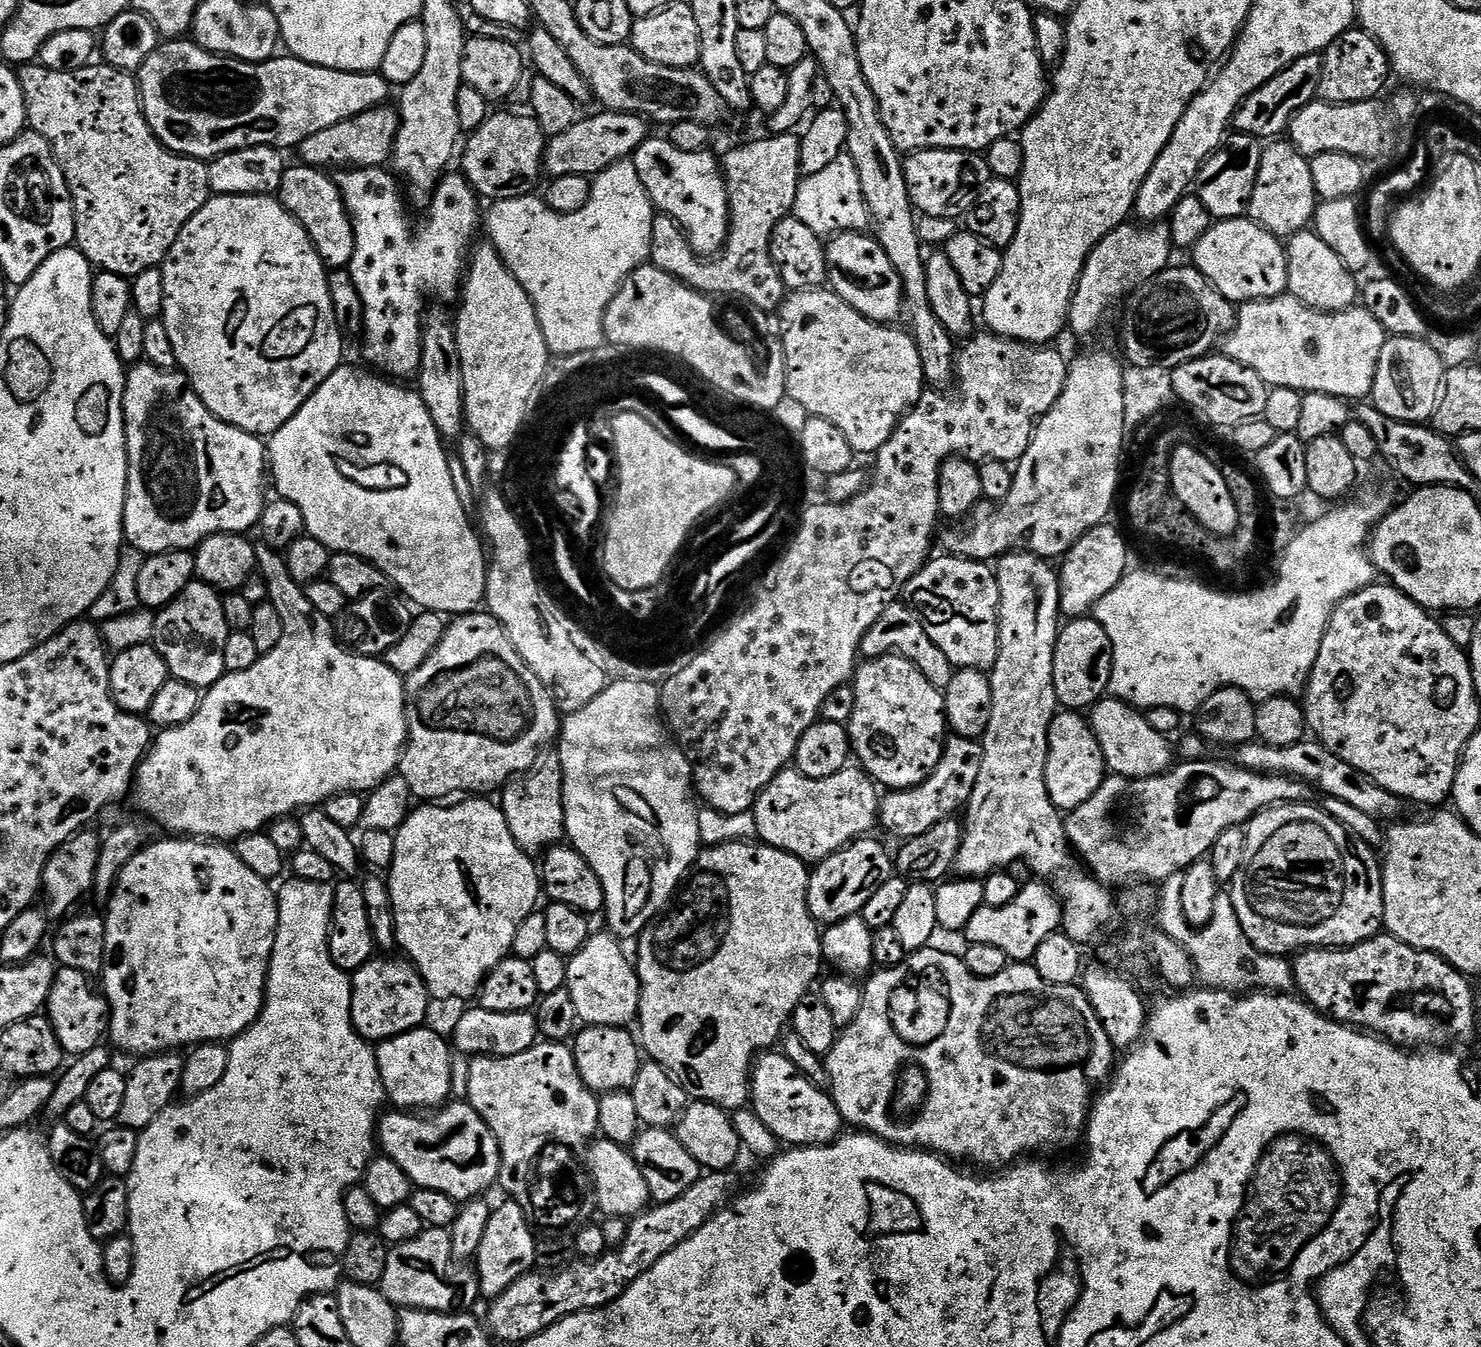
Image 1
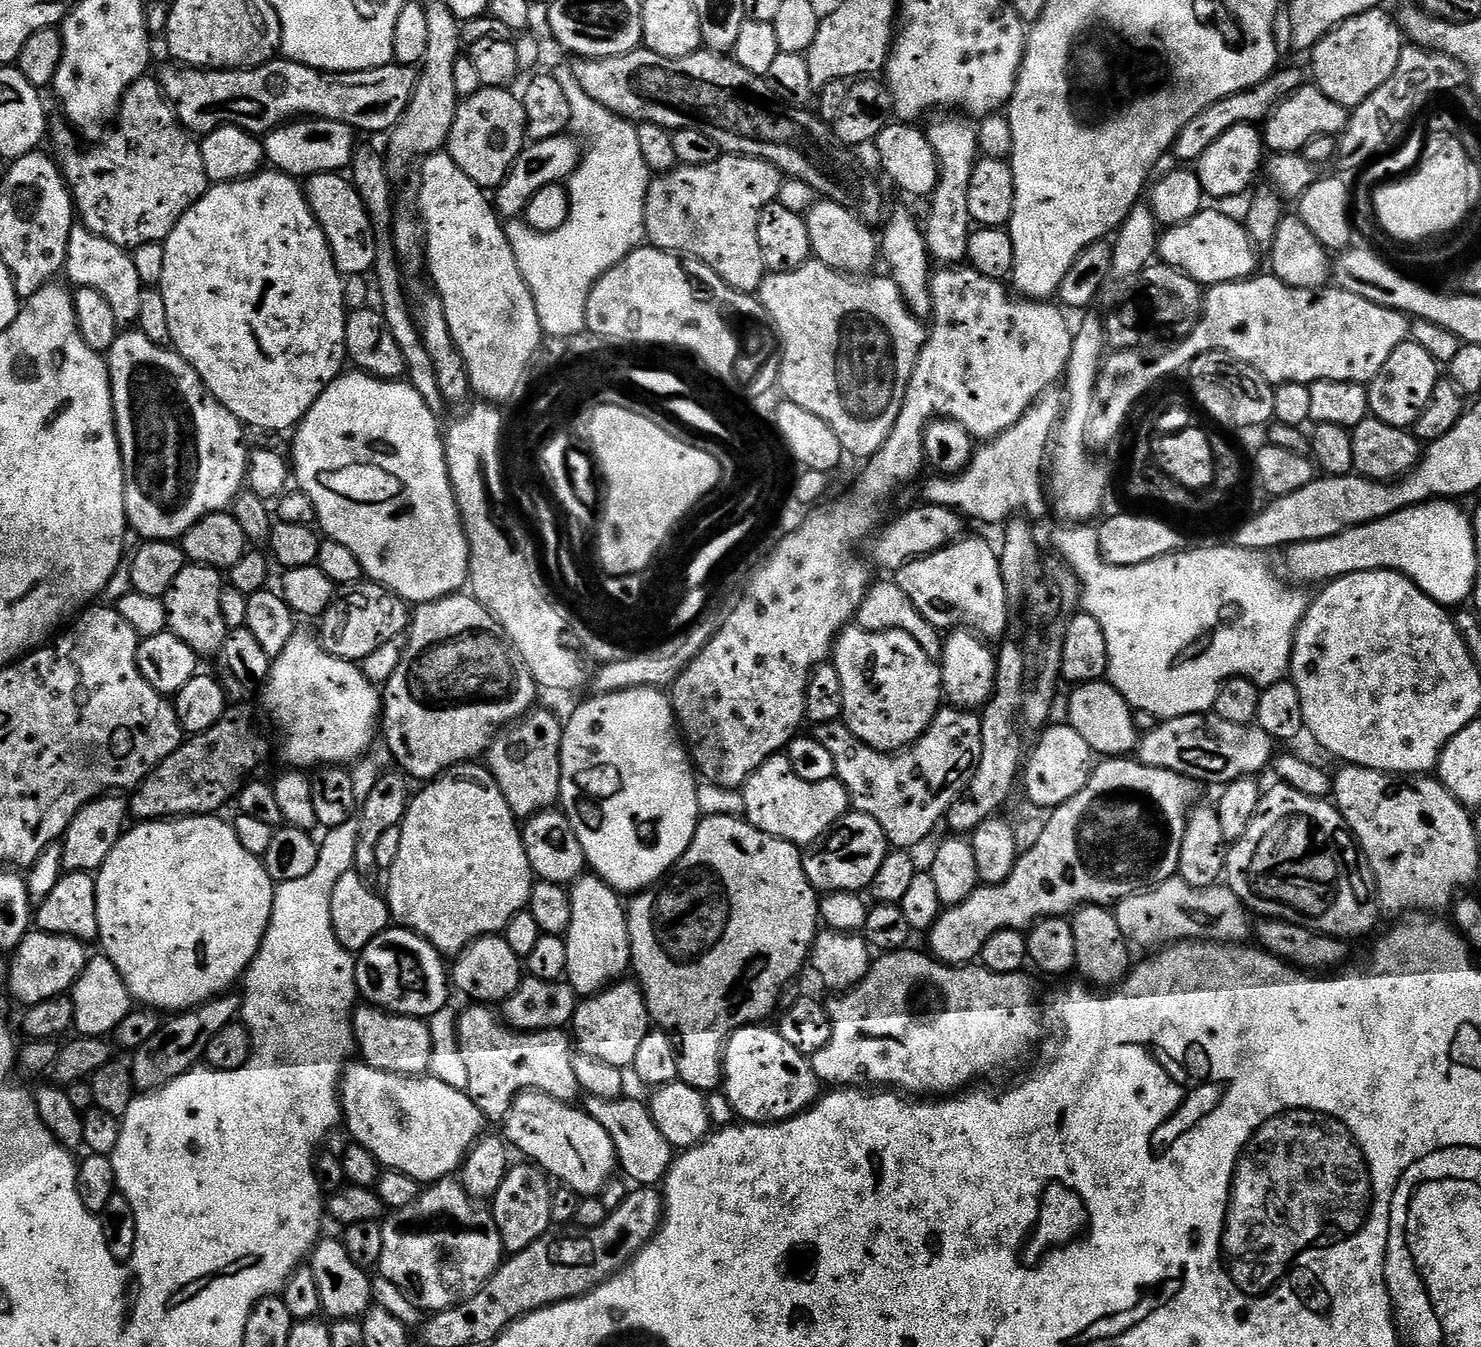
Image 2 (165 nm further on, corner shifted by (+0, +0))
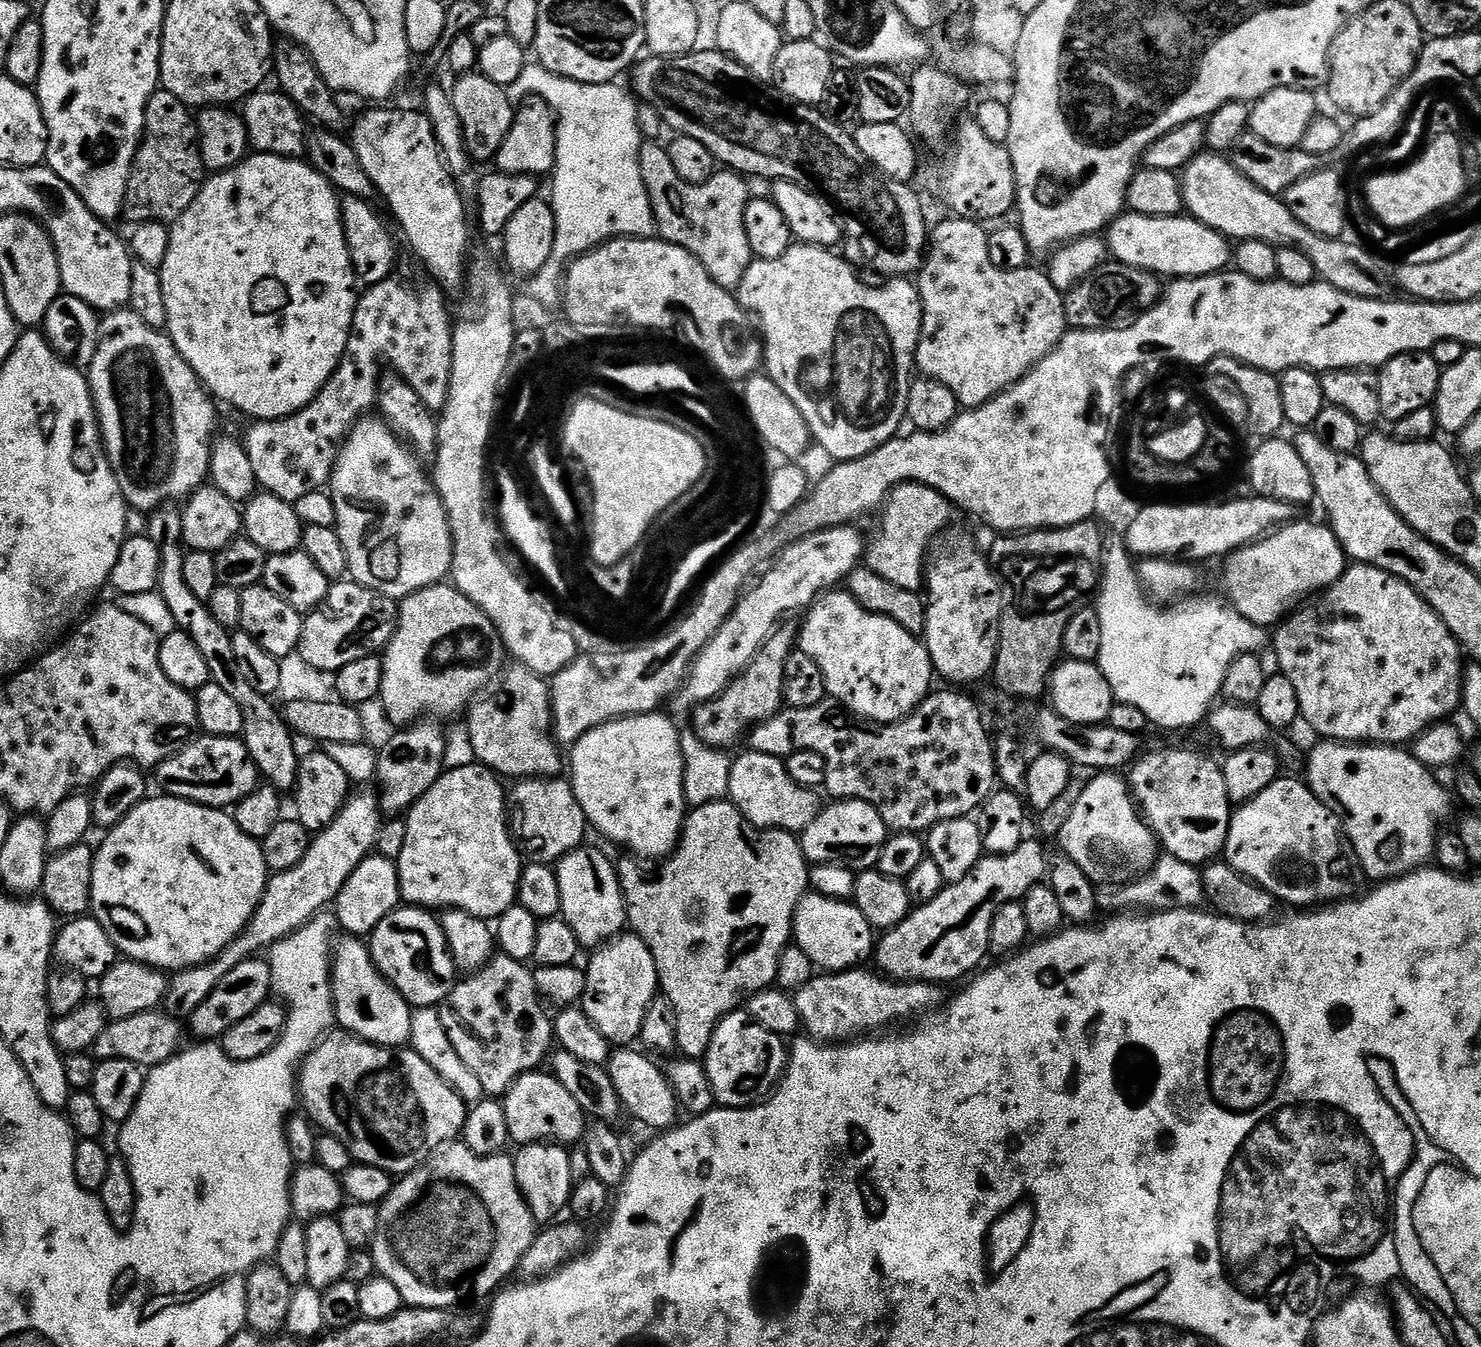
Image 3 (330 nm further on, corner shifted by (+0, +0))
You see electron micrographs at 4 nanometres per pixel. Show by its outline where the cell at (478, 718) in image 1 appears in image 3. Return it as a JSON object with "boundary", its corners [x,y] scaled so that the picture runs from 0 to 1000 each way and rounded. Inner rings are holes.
{"boundary":[[[298,432],[278,439],[269,446],[267,470],[262,476],[262,480],[259,482],[258,489],[259,500],[255,523],[259,525],[263,536],[267,537],[265,539],[275,539],[284,533],[308,532],[310,529],[311,531],[330,510],[329,508],[341,498],[342,482],[328,455],[320,450],[320,447],[317,447],[317,444],[315,444],[305,433]]]}

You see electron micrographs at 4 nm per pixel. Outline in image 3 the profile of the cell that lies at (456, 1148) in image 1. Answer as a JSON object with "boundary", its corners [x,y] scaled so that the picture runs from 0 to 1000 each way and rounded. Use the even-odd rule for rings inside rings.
{"boundary":[[[227,765],[218,770],[216,774],[211,778],[210,782],[202,791],[201,817],[204,823],[205,820],[206,823],[205,823],[205,825],[207,826],[214,838],[218,839],[222,843],[228,845],[231,848],[231,851],[234,851],[234,854],[236,854],[238,860],[241,864],[255,866],[258,869],[265,872],[278,870],[282,866],[286,863],[292,855],[299,852],[300,849],[306,849],[313,841],[317,820],[314,820],[313,815],[294,797],[293,791],[290,791],[290,788],[288,788],[284,785],[283,780],[278,779],[278,781],[277,779],[278,777],[275,777],[272,778],[259,778],[255,775],[248,775],[246,772],[242,772],[242,770],[232,765]]]}

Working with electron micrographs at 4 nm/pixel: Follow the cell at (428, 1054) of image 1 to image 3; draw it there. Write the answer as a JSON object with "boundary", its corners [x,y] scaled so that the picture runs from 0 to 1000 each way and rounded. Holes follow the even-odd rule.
{"boundary":[[[230,694],[230,698],[228,697],[226,701],[226,712],[224,713],[224,746],[227,751],[226,759],[229,761],[232,765],[242,770],[242,772],[246,772],[248,775],[255,775],[259,778],[272,778],[276,774],[275,771],[280,769],[280,749],[278,746],[274,744],[274,741],[271,741],[271,738],[269,738],[269,735],[263,730],[259,724],[254,719],[254,715],[251,713],[251,707],[249,702],[246,700],[244,696]]]}

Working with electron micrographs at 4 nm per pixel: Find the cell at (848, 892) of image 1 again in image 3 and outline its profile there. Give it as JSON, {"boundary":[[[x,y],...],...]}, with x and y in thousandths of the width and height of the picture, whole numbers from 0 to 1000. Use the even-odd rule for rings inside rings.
{"boundary":[[[564,594],[562,598],[554,599],[553,604],[540,618],[542,634],[546,642],[560,641],[573,644],[579,649],[591,645],[593,634],[601,618],[596,610],[596,604],[581,594]]]}

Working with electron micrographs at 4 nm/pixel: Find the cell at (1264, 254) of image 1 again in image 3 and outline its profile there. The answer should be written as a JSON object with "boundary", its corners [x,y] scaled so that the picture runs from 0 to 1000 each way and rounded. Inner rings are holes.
{"boundary":[[[760,157],[748,167],[747,180],[752,194],[780,202],[784,206],[818,205],[830,198],[833,186],[828,175],[801,159],[779,162]]]}

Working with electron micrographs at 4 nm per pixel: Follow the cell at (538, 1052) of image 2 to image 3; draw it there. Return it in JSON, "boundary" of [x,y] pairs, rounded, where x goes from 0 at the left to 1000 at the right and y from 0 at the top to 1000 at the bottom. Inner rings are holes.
{"boundary":[[[333,709],[328,718],[309,729],[296,748],[309,785],[325,803],[330,815],[340,814],[353,796],[363,795],[374,778],[374,760],[367,752],[360,719],[357,718],[353,713]]]}

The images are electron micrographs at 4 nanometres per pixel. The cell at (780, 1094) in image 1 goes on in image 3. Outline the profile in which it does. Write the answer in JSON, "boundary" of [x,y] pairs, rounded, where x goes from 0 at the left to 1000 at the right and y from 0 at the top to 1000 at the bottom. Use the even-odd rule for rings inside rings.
{"boundary":[[[498,750],[488,756],[479,771],[478,781],[474,785],[475,797],[481,807],[481,817],[488,823],[506,823],[512,820],[527,804],[532,789],[530,773],[508,759]]]}

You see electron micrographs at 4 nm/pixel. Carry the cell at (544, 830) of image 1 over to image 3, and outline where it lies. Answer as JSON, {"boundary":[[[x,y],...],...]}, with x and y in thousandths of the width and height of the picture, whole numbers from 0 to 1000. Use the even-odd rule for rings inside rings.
{"boundary":[[[346,494],[340,500],[337,508],[336,514],[330,513],[325,516],[315,526],[319,558],[321,561],[319,562],[338,578],[346,576],[348,579],[355,579],[377,577],[379,556],[371,543],[373,517],[371,506],[357,496]]]}

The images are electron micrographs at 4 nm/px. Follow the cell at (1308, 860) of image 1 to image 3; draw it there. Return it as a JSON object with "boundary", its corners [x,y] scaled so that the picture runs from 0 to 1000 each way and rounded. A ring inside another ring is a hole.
{"boundary":[[[862,578],[858,584],[855,584],[855,586],[852,586],[852,589],[844,592],[833,602],[826,638],[833,646],[836,646],[836,649],[839,649],[841,653],[845,653],[852,658],[862,669],[867,670],[868,668],[873,671],[875,676],[883,676],[887,673],[896,673],[911,667],[914,664],[914,641],[909,629],[909,621],[905,608],[883,586],[880,578],[867,578]]]}

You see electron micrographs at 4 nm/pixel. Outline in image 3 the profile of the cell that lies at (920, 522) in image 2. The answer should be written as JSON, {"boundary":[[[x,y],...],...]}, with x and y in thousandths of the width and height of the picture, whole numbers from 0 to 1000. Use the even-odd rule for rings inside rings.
{"boundary":[[[567,389],[564,392],[553,392],[550,396],[527,407],[523,415],[515,422],[516,428],[513,431],[511,430],[500,442],[485,471],[482,471],[481,476],[471,486],[463,507],[455,517],[457,527],[465,530],[470,523],[486,517],[492,511],[492,507],[513,485],[513,480],[524,468],[531,454],[545,452],[552,443],[569,434],[573,427],[581,421],[584,406],[584,396],[581,396],[578,390]]]}

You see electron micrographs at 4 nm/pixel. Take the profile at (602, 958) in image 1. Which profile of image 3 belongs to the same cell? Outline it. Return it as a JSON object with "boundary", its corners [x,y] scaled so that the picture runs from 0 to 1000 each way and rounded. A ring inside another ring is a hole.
{"boundary":[[[392,628],[375,639],[377,661],[379,664],[378,680],[388,690],[392,705],[402,705],[422,691],[424,679],[421,675],[421,664],[419,660],[417,642],[413,641],[404,630]]]}

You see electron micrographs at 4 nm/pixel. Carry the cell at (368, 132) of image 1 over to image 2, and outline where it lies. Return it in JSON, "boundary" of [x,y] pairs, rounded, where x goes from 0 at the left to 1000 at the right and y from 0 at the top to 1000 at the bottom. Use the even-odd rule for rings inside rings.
{"boundary":[[[203,88],[190,92],[180,99],[178,105],[180,121],[186,127],[198,132],[207,132],[218,128],[232,128],[237,122],[238,114],[240,112],[242,106],[236,92],[213,88]]]}

